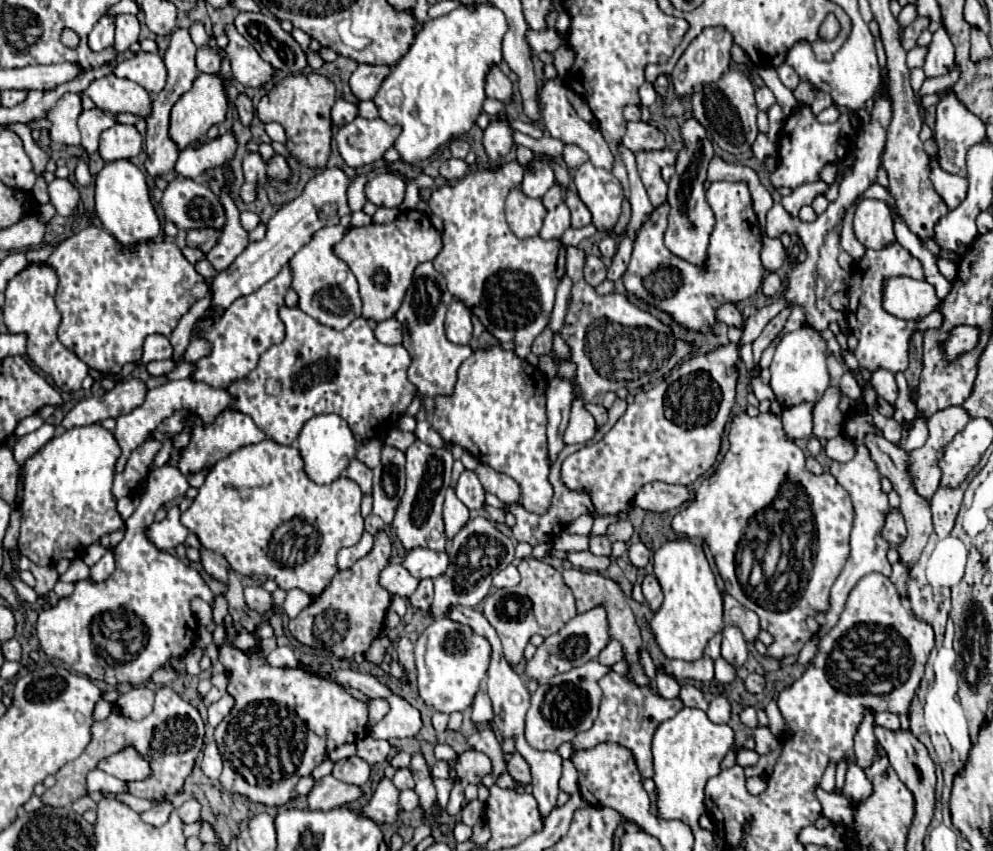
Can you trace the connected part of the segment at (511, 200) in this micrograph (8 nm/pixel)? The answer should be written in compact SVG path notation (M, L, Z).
M519 187L511 189L505 203L505 215L511 231L517 237L533 237L539 233L547 209L541 205L539 199L525 197Z

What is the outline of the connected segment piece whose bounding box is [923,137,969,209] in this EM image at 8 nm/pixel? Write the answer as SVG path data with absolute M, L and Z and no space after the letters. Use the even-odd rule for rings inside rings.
M927 139L925 143L925 151L929 155L929 161L931 161L931 183L935 187L935 191L941 195L941 199L945 201L945 205L949 209L955 209L965 196L967 195L967 179L965 177L959 177L959 175L953 175L953 173L947 173L939 167L939 161L937 161L937 143L935 139Z

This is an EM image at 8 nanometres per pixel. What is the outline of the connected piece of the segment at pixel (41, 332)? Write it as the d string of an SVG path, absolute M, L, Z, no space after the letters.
M31 263L27 269L23 269L9 281L5 289L7 301L3 307L3 319L9 333L27 335L27 355L41 371L53 377L59 389L77 391L81 389L81 383L87 377L89 367L73 351L69 351L57 337L57 329L61 325L61 313L57 313L55 307L55 289L57 289L55 271L45 263Z

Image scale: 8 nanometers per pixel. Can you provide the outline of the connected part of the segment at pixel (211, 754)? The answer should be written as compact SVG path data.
M209 743L203 749L203 761L201 761L201 769L209 779L219 779L221 775L221 755L215 743Z

